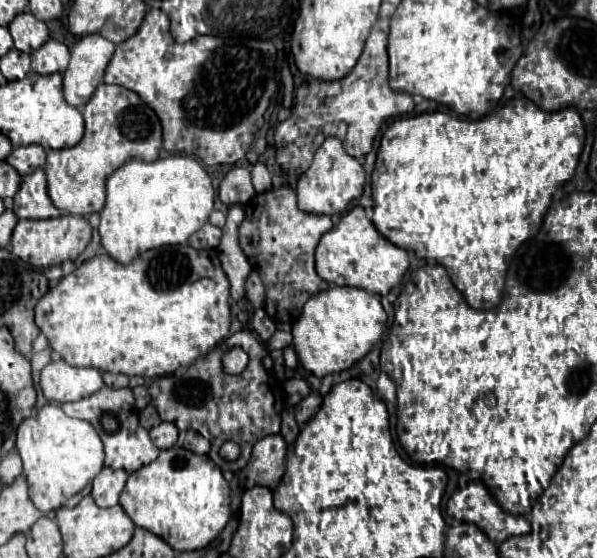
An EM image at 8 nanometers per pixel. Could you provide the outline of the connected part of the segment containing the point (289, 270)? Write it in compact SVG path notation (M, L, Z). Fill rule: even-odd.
M289 186L255 194L245 204L245 218L239 226L239 246L265 284L265 312L271 320L293 324L301 316L305 302L313 294L329 288L315 272L313 252L319 238L331 228L333 220L329 216L307 214L297 208L297 196Z

